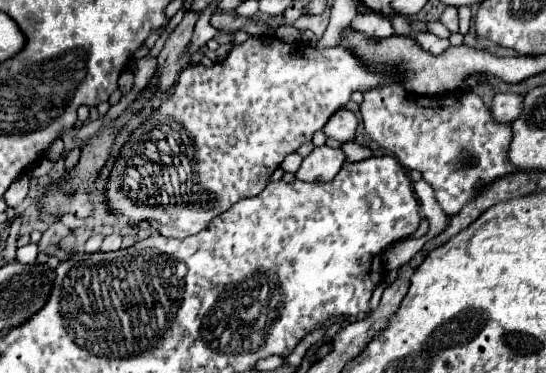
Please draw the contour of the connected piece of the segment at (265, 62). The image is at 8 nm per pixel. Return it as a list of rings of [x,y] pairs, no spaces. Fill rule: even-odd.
[[[258,36],[236,44],[222,62],[216,62],[210,68],[204,64],[188,66],[180,72],[170,98],[162,102],[150,120],[134,130],[124,144],[120,158],[114,162],[106,192],[108,204],[112,212],[128,216],[130,222],[148,220],[162,236],[186,238],[198,234],[210,220],[218,218],[238,200],[258,196],[270,182],[272,172],[282,164],[284,156],[312,140],[314,132],[324,128],[328,118],[350,100],[352,92],[364,92],[380,84],[388,84],[386,74],[368,70],[342,46],[312,48],[300,40],[286,44],[274,36]],[[168,140],[176,140],[182,152],[182,164],[174,164],[178,170],[176,178],[164,174],[164,144],[170,144]],[[128,160],[134,162],[134,190],[138,190],[134,200],[128,196],[128,186],[124,182]]]

